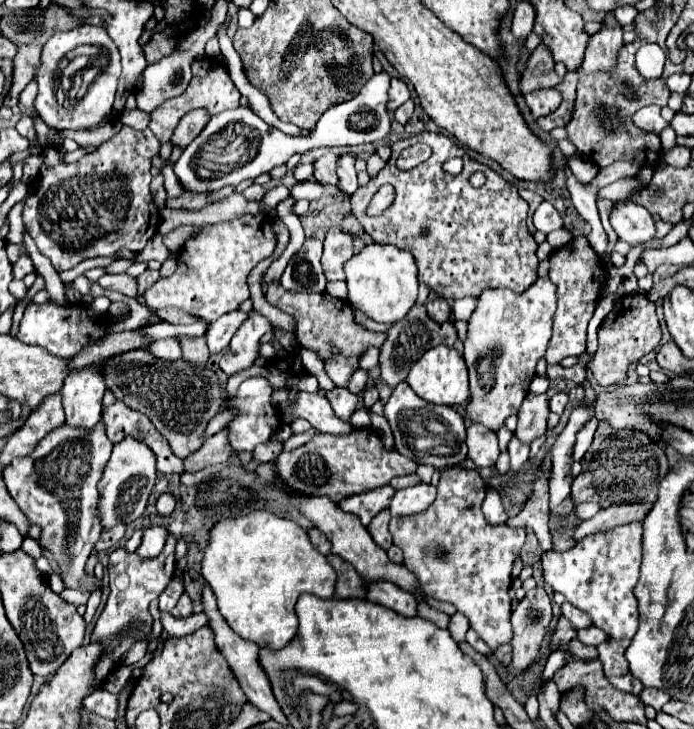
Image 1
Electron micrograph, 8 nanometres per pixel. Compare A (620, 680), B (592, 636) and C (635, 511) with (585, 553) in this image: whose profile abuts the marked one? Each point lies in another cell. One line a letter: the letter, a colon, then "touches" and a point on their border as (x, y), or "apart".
A: touches (620, 639)
B: touches (602, 630)
C: touches (608, 529)

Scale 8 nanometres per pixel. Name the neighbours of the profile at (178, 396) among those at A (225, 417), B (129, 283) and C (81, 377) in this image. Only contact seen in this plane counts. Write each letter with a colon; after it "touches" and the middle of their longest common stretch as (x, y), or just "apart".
A: touches (208, 423)
B: apart
C: touches (102, 376)

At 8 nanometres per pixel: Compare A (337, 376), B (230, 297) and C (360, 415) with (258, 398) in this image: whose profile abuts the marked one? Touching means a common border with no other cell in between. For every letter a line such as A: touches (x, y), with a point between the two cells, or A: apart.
A: apart
B: apart
C: apart

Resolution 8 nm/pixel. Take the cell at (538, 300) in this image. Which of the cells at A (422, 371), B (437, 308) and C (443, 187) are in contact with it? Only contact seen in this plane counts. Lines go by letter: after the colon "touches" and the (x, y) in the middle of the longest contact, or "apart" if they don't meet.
A: touches (467, 376)
B: apart
C: touches (506, 288)

